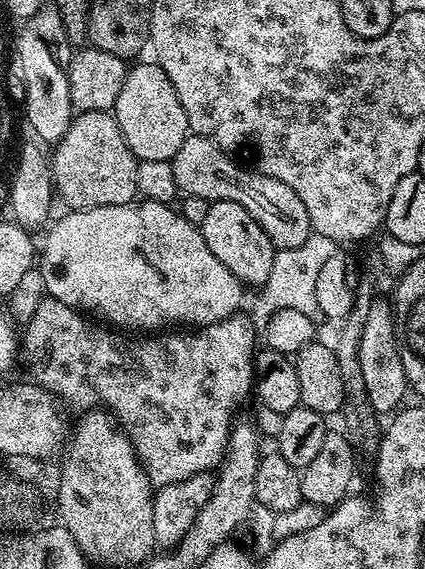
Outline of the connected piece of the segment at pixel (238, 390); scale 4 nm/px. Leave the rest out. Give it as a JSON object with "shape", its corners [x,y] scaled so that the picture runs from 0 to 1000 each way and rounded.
{"shape":[[[111,520],[99,525],[99,533],[85,541],[85,555],[75,555],[75,562],[59,568],[56,580],[61,580],[61,589],[54,594],[49,589],[47,594],[47,636],[52,629],[64,654],[73,657],[64,659],[87,677],[101,678],[111,689],[127,694],[129,701],[144,703],[148,708],[155,705],[169,719],[184,721],[181,724],[228,721],[233,717],[256,724],[287,761],[306,772],[306,779],[315,787],[315,798],[322,801],[325,814],[334,819],[336,830],[351,840],[355,856],[393,854],[395,851],[414,851],[424,844],[442,844],[442,837],[492,833],[506,822],[520,821],[532,803],[541,780],[541,759],[555,742],[555,736],[551,736],[551,719],[579,698],[591,698],[598,677],[598,626],[602,620],[598,585],[602,585],[602,575],[586,557],[569,557],[544,555],[487,573],[468,573],[454,583],[428,583],[438,587],[376,583],[376,601],[369,601],[360,591],[315,591],[315,605],[311,605],[311,591],[299,591],[287,583],[280,583],[271,594],[259,594],[259,591],[216,591],[212,587],[214,561],[209,557],[198,562],[155,562],[146,555],[146,531]]]}

